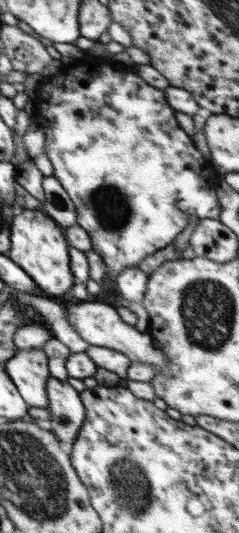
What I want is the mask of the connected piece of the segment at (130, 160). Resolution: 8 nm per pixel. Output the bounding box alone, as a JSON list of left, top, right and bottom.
[34,61,221,295]

